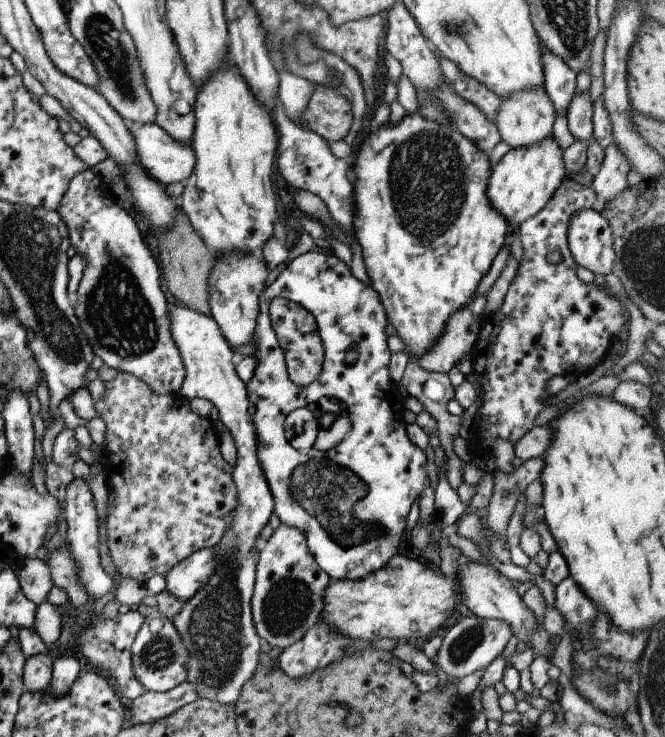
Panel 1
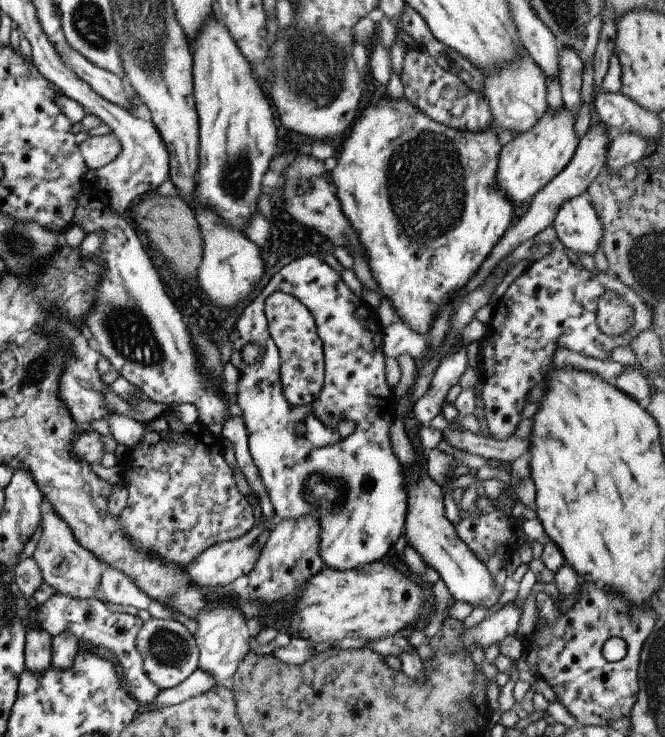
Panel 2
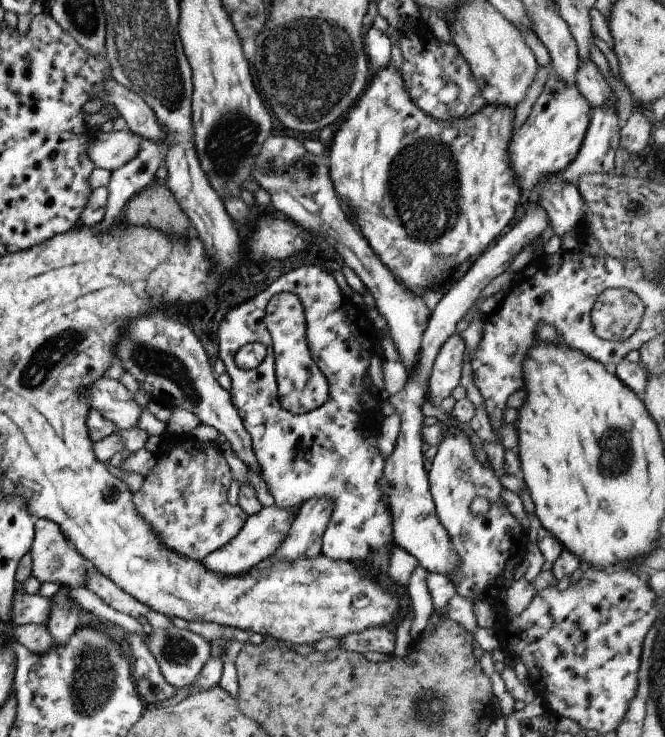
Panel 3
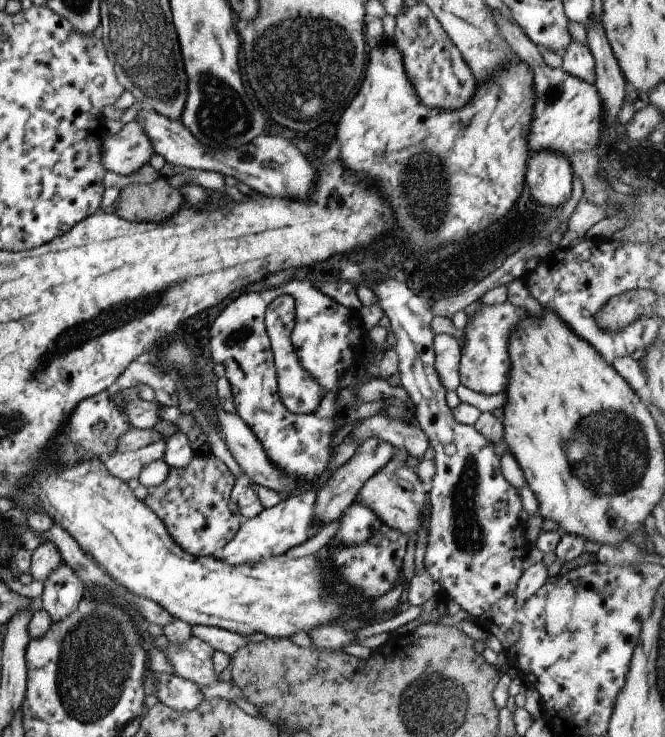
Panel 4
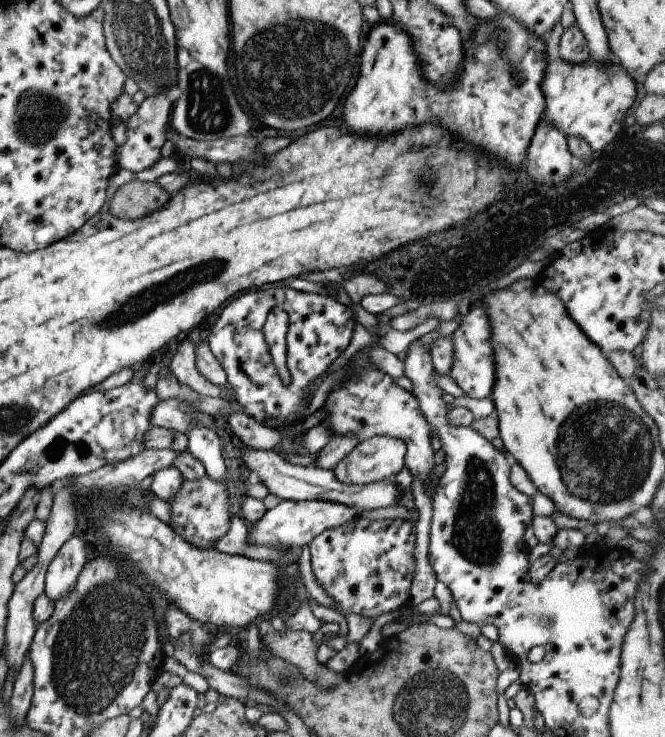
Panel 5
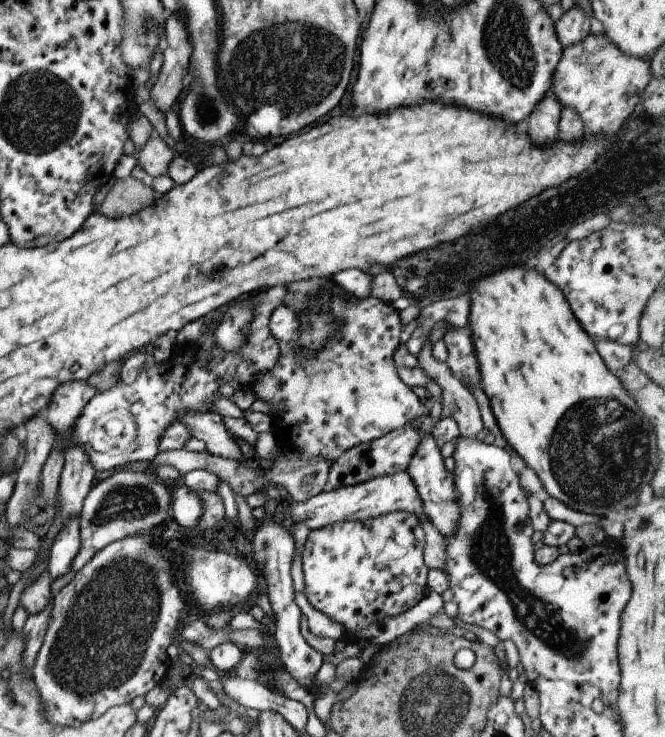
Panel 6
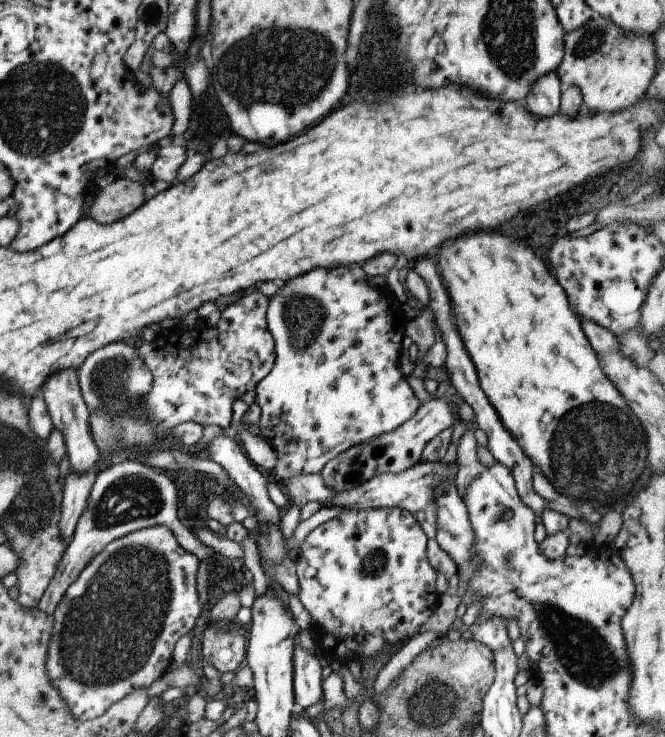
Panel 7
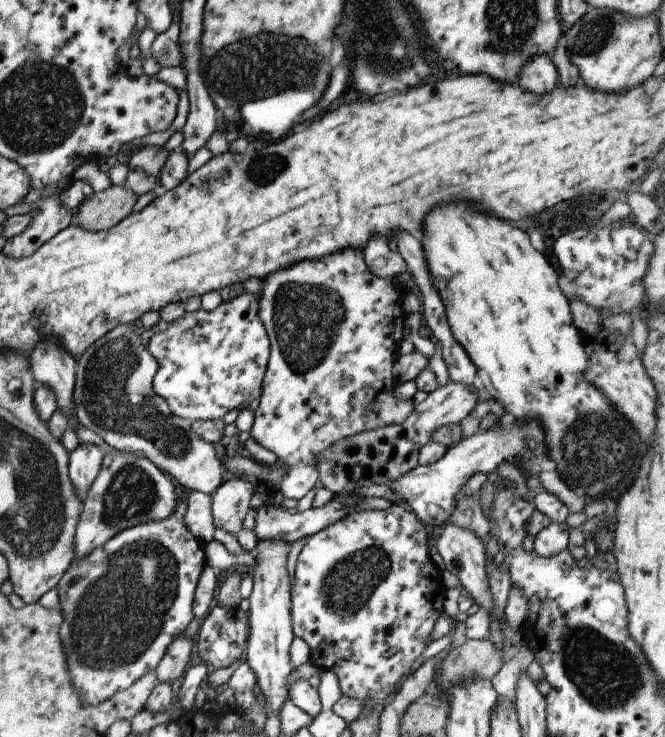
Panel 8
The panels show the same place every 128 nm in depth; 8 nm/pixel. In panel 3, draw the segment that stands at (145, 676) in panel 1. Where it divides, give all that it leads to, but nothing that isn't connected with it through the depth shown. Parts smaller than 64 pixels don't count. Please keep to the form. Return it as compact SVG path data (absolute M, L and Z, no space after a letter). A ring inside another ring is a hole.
M175 625L170 628L154 629L148 635L148 648L158 662L164 680L170 682L176 689L195 684L198 674L202 672L214 650L211 642L207 642L200 635L188 629L180 629Z

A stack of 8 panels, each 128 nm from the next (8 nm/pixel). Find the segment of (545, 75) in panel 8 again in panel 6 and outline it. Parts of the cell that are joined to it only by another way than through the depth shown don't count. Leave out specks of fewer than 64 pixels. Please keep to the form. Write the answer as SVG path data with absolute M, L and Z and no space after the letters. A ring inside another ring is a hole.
M551 91L546 92L540 102L536 102L534 112L525 123L528 136L536 146L548 148L559 140L561 108L562 104Z

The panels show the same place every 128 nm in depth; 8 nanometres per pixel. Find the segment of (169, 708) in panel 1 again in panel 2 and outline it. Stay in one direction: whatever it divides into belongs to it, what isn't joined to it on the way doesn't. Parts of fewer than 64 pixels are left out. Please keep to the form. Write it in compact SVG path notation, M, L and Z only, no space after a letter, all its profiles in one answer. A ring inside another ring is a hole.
M198 668L182 684L168 690L162 689L162 692L158 693L153 703L156 708L172 706L206 692L210 688L214 688L214 686L216 686L214 676L210 676L208 672Z

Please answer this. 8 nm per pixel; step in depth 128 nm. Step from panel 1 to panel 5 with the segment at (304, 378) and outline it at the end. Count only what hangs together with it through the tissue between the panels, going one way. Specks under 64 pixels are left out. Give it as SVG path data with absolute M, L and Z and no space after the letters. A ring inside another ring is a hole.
M276 306L267 314L263 324L265 341L268 343L275 371L280 382L288 386L292 375L287 365L287 335L289 334L289 314Z

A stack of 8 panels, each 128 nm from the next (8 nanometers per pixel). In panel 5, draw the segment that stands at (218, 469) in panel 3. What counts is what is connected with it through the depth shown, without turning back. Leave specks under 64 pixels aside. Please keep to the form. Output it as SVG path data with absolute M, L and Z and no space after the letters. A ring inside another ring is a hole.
M207 476L193 481L184 479L180 492L170 500L169 504L172 508L170 510L172 530L196 548L213 548L216 540L228 532L231 523L228 489L222 482L212 482Z

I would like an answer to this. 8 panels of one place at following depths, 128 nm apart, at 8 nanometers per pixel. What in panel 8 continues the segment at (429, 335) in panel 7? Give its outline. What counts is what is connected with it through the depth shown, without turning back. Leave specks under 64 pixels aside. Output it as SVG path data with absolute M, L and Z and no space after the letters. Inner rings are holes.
M372 236L364 248L364 260L374 276L393 279L408 268L402 255L390 250L388 241L384 236Z

